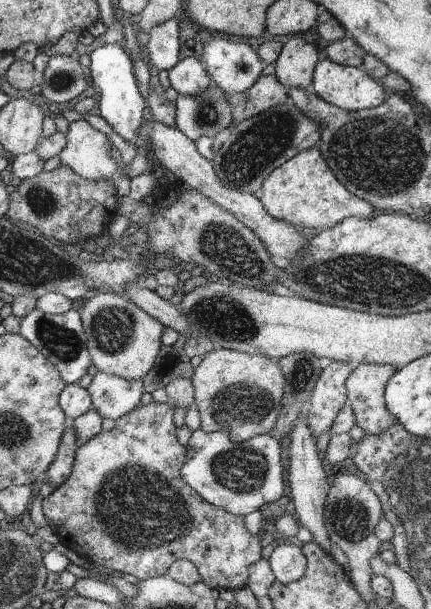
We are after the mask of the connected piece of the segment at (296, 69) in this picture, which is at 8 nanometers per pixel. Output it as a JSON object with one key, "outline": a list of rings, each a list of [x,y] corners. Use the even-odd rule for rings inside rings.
{"outline":[[[294,34],[294,38],[288,36],[274,60],[276,80],[284,86],[284,90],[290,86],[310,90],[310,74],[318,62],[316,54],[316,46],[306,42],[300,34]]]}

